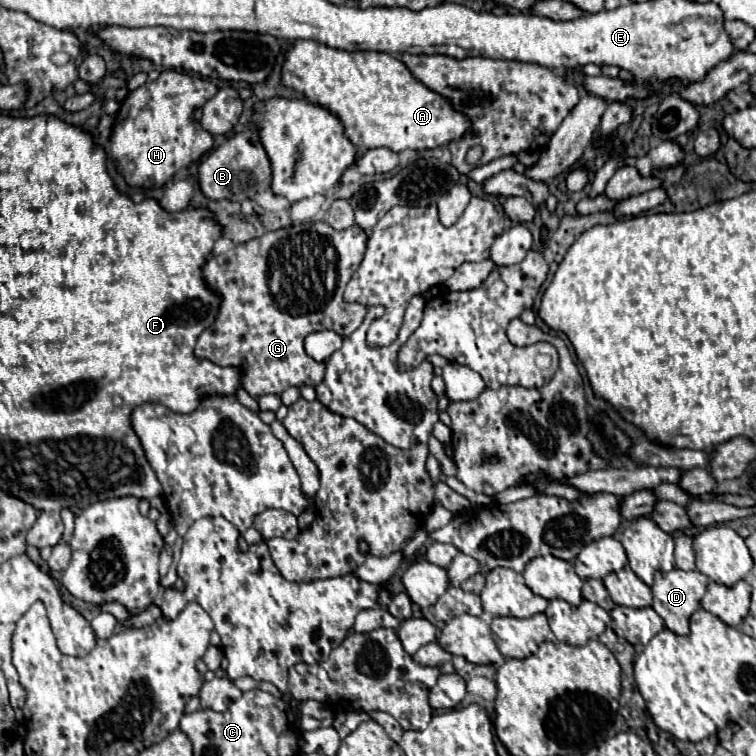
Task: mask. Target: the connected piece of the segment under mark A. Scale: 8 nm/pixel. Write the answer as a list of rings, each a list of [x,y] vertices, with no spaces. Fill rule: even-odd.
[[[297,40],[291,44],[291,48],[285,54],[285,62],[281,68],[281,84],[303,94],[311,104],[323,106],[331,114],[335,114],[343,124],[345,136],[359,150],[383,146],[393,152],[401,152],[409,148],[421,152],[427,148],[445,146],[451,140],[461,138],[471,126],[463,114],[455,112],[443,96],[439,96],[437,92],[429,90],[419,80],[415,80],[413,74],[407,70],[407,66],[399,58],[393,58],[391,54],[347,52],[347,50],[329,48],[313,40]]]

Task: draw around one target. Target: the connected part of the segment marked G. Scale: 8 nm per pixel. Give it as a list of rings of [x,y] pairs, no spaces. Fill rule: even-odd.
[[[299,222],[287,228],[267,232],[233,250],[209,258],[203,268],[207,284],[221,294],[223,302],[215,324],[207,328],[195,346],[195,356],[211,360],[219,366],[241,366],[243,368],[243,388],[251,398],[261,398],[265,394],[281,394],[289,386],[319,386],[325,374],[325,362],[317,362],[307,356],[303,340],[311,332],[333,330],[339,336],[349,336],[357,330],[365,318],[367,308],[363,304],[347,304],[343,300],[343,290],[351,280],[353,272],[363,260],[367,248],[367,232],[359,226],[347,230],[335,230],[327,222]]]

